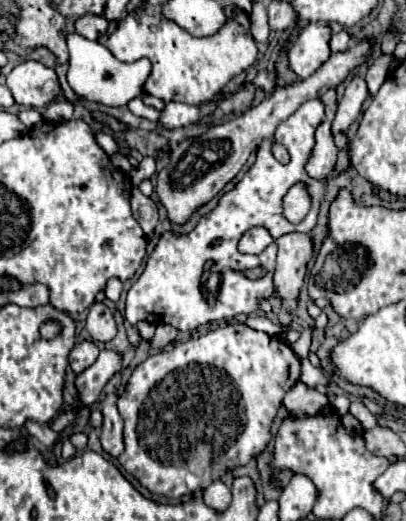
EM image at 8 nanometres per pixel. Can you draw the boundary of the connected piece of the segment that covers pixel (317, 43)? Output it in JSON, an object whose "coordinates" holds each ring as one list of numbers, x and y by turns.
{"coordinates":[[308,24,288,50,288,66,300,78,312,76,330,57,332,28,328,24]]}

